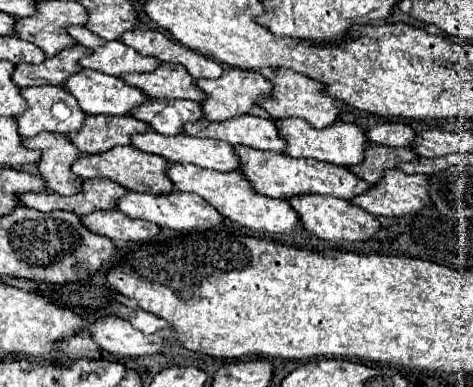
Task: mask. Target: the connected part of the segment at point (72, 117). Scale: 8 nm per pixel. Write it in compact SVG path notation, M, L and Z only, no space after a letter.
M24 87L20 89L20 95L26 99L26 109L24 113L20 113L16 117L18 123L18 133L20 137L34 137L42 131L54 131L54 133L72 133L78 131L82 121L84 121L84 113L82 109L78 109L78 101L74 101L74 97L70 97L62 87Z

